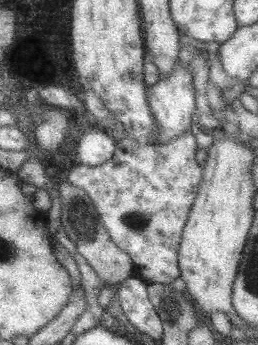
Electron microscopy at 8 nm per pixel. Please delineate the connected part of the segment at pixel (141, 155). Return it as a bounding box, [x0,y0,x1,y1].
[69,131,204,285]

